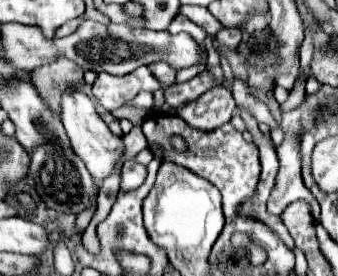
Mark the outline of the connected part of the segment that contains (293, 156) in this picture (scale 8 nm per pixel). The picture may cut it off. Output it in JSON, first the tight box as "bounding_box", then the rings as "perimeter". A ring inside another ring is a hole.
{"bounding_box":[267,135,319,221],"perimeter":[[[285,135],[283,143],[277,147],[279,155],[279,175],[277,185],[267,201],[267,211],[271,215],[281,215],[283,209],[299,199],[305,199],[311,205],[315,221],[319,221],[319,203],[307,191],[301,179],[301,141],[299,135]],[[305,195],[305,197],[303,197]]]}

